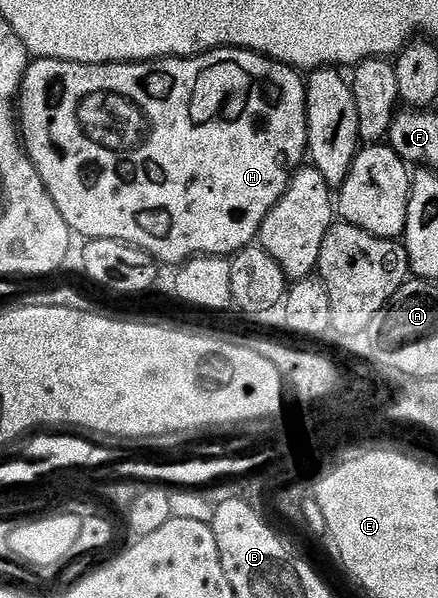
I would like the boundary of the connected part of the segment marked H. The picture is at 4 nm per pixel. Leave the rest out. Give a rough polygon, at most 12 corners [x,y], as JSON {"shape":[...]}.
{"shape":[[28,62],[17,126],[76,236],[256,242],[307,155],[294,67]]}

